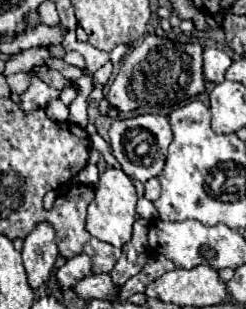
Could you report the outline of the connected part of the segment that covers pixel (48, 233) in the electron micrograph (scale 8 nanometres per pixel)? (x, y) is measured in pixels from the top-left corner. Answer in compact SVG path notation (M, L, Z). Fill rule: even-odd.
M41 222L25 238L25 246L23 246L23 264L31 288L39 288L49 278L55 258L57 258L55 230L47 222Z

